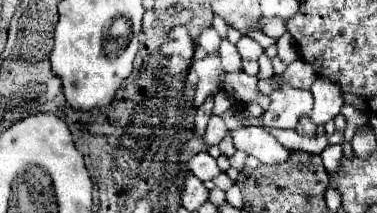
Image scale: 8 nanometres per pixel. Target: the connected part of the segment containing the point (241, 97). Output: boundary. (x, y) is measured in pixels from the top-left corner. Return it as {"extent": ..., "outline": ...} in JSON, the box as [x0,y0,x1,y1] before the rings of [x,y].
{"extent":[224,71,270,111],"outline":[[[242,71],[238,73],[228,73],[226,79],[224,79],[224,89],[240,103],[260,103],[262,109],[266,111],[268,109],[268,103],[270,99],[266,95],[260,95],[256,91],[256,83],[258,79],[256,77],[250,77]]]}

